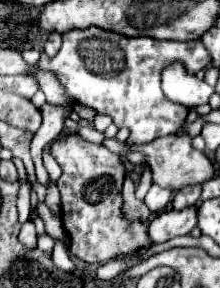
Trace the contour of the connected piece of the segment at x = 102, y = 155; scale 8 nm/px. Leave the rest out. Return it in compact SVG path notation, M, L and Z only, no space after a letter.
M79 134L53 142L51 154L63 168L63 174L57 182L61 192L61 222L71 238L69 252L75 258L89 264L105 264L113 258L133 256L151 244L143 222L129 222L121 212L125 166L119 154L109 152L101 144L87 142Z

